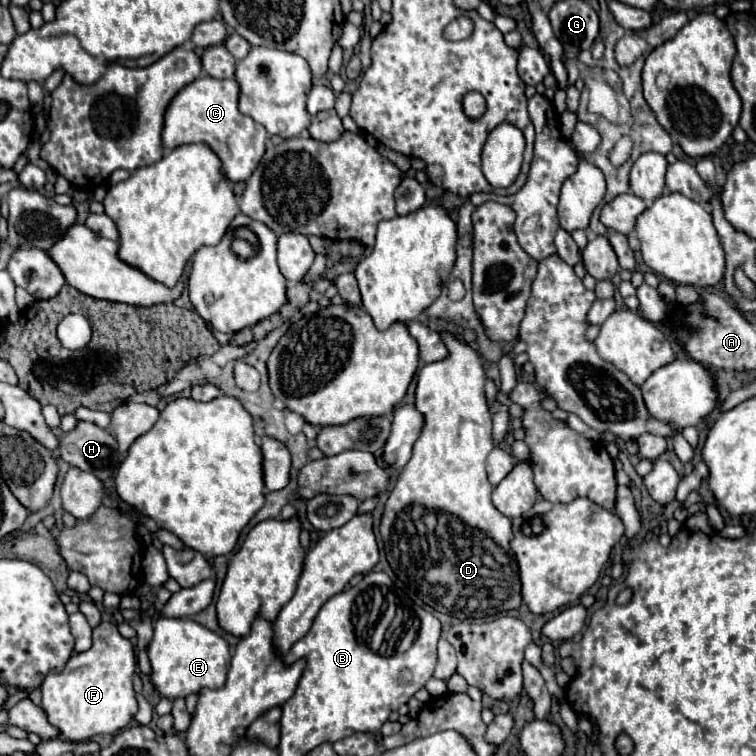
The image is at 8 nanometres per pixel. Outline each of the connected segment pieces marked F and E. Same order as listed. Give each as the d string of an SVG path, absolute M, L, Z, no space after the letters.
M100 622L94 628L92 648L82 652L82 654L72 654L60 672L56 670L56 672L50 672L46 676L46 680L40 686L42 708L44 708L50 724L56 726L60 730L60 736L68 738L70 742L82 742L82 740L92 738L96 734L116 734L138 712L136 694L132 688L134 672L136 672L136 658L134 658L134 646L130 644L130 640L120 636L116 624Z
M158 618L148 658L154 670L150 676L152 684L158 688L160 696L174 700L198 694L202 688L222 688L226 684L232 656L228 642L220 634L196 624L192 618Z

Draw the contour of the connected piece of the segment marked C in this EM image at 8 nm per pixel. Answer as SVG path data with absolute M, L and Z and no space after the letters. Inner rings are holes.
M202 76L182 88L166 110L166 124L162 132L164 146L176 148L182 144L206 142L222 160L224 174L230 182L248 180L264 156L268 134L262 124L238 110L238 94L240 86L234 78L216 80L212 76Z

